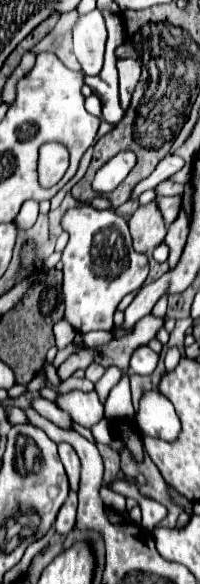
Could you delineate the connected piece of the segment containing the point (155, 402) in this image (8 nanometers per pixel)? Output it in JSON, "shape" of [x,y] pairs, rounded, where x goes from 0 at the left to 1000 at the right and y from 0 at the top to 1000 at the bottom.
{"shape":[[[720,671],[700,682],[700,699],[680,709],[710,743],[850,753],[900,743],[900,719],[870,705],[870,695],[800,671]]]}

